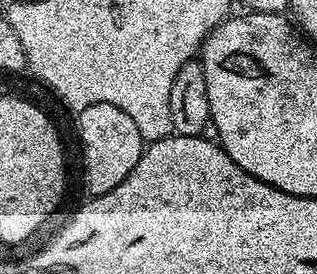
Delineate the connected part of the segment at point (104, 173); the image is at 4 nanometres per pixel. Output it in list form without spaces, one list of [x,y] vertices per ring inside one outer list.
[[[111,102],[92,104],[77,111],[78,138],[82,141],[82,162],[86,165],[87,195],[97,196],[112,192],[136,168],[144,149],[144,140],[136,120],[126,110]]]

